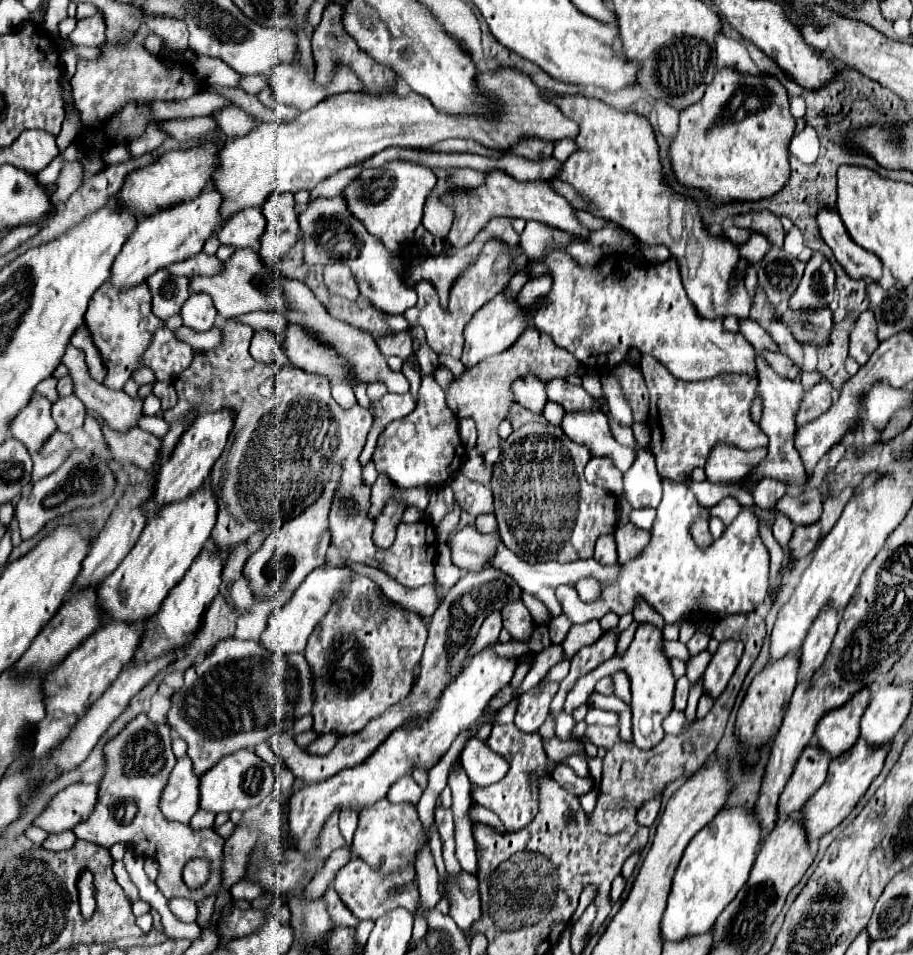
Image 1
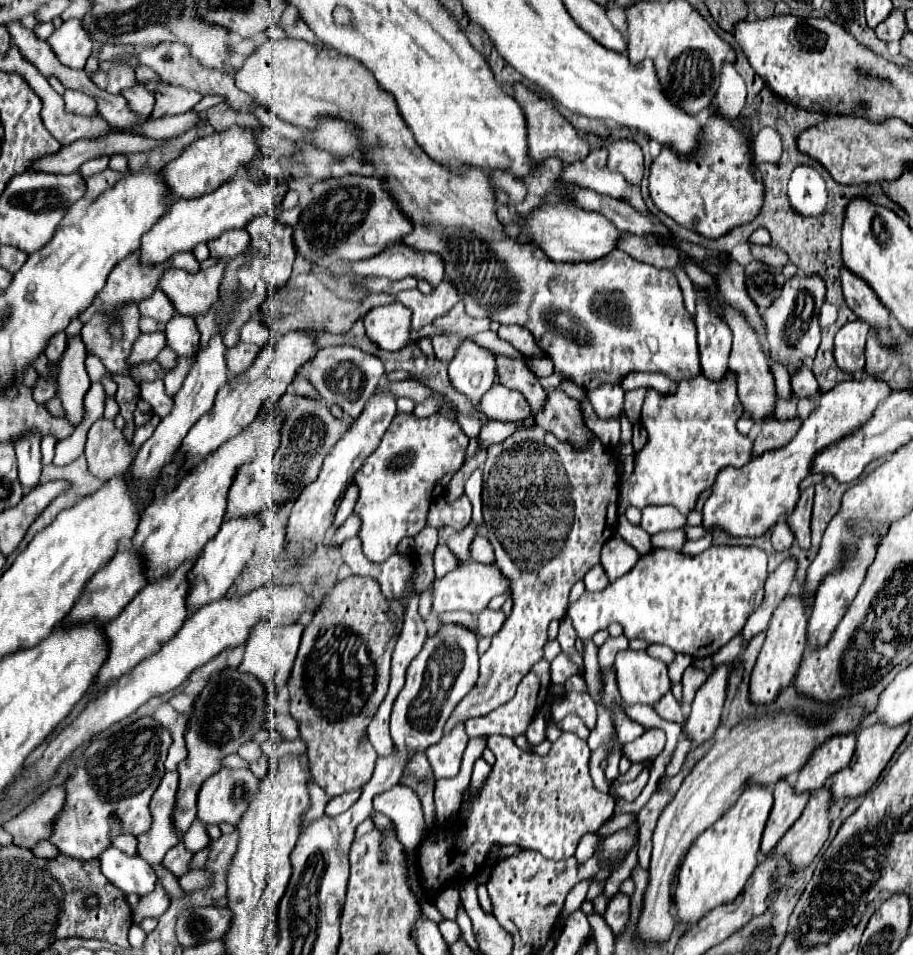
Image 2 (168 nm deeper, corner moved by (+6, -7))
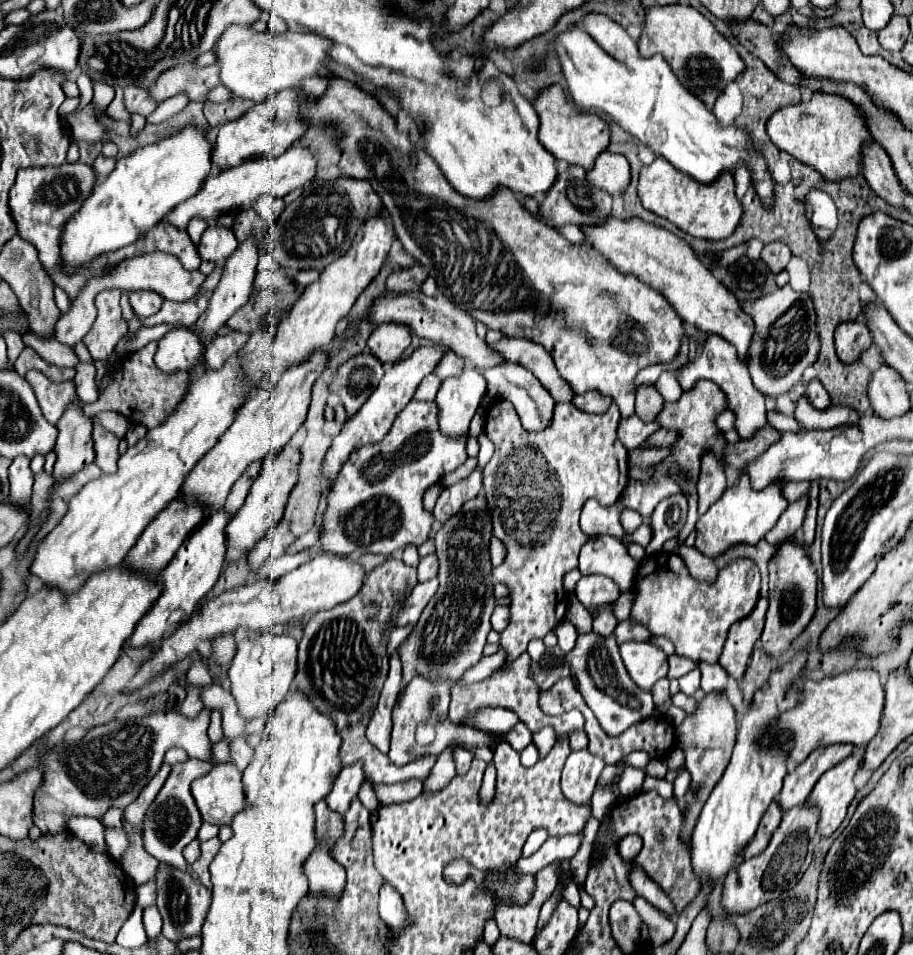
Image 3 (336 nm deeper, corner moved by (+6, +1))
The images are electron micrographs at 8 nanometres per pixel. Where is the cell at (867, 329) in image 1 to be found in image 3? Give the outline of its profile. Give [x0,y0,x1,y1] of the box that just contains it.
[835,321,873,363]

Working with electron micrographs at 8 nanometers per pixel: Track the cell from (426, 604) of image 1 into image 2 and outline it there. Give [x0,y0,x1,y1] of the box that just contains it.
[441,611,477,632]

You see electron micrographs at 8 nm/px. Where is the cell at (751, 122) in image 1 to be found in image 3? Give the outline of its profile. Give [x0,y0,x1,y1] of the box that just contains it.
[639,157,743,239]

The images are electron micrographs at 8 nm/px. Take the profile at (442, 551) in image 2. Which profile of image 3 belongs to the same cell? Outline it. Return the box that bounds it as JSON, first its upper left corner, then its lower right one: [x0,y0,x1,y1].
[419,553,439,581]

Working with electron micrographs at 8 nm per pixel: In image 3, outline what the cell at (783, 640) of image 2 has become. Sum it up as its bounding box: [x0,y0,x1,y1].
[761,541,817,655]

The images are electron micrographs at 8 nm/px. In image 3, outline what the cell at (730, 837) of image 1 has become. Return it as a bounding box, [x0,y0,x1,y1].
[691,651,805,885]

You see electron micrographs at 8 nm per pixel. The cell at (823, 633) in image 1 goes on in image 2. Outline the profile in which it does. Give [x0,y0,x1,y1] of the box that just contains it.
[807,535,881,649]

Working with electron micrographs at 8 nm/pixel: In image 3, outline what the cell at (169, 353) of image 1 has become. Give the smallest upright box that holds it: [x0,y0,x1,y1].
[83,289,127,359]

